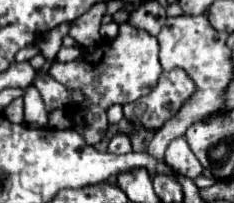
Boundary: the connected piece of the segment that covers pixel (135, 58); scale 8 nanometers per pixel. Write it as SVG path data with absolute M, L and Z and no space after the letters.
M129 23L119 25L119 35L111 41L99 43L93 51L81 53L75 61L69 63L59 63L53 61L49 67L49 75L63 83L71 91L81 91L85 95L83 103L73 105L73 111L77 115L71 117L71 129L79 131L87 143L97 145L105 133L105 115L107 109L115 103L131 103L137 101L143 95L149 95L155 89L155 83L161 75L161 65L159 65L159 45L153 35L147 35L147 31L139 31L137 27L131 27Z

